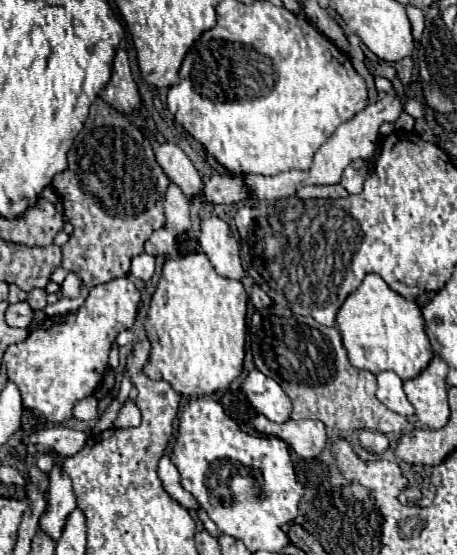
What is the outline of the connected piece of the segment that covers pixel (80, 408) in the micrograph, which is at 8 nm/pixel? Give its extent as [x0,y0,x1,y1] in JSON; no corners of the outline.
[73,395,97,421]

